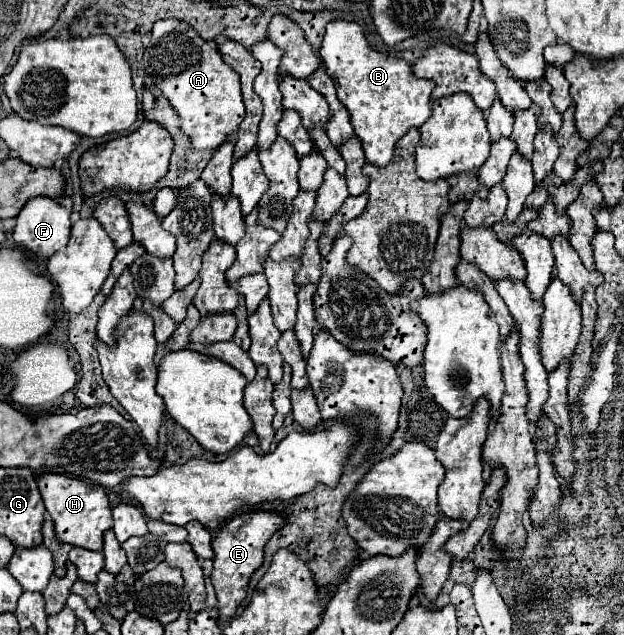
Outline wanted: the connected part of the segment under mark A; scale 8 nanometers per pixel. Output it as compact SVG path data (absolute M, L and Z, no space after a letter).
M162 19L156 21L152 27L152 45L144 51L144 69L146 73L154 73L156 87L162 89L166 99L172 103L176 113L180 115L182 131L190 137L194 149L210 149L214 151L218 145L226 141L228 135L234 135L238 131L238 125L244 119L244 103L240 93L240 75L224 63L220 51L216 45L204 41L188 23L180 19Z

